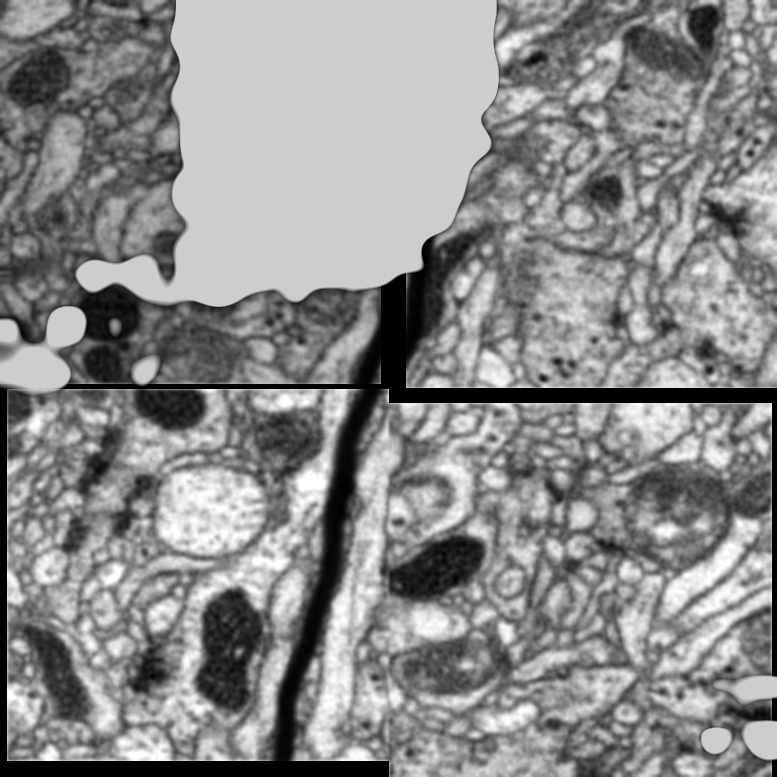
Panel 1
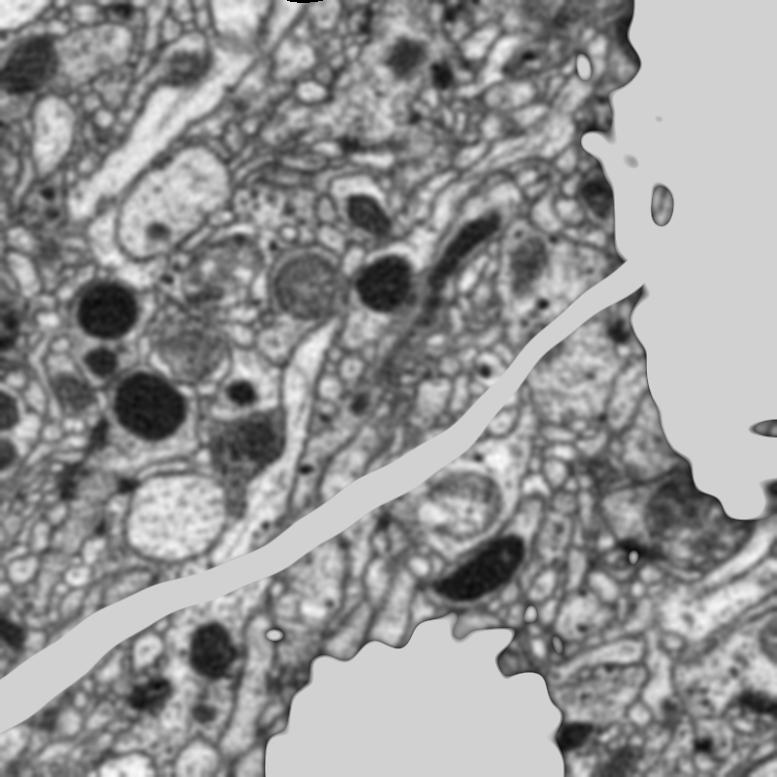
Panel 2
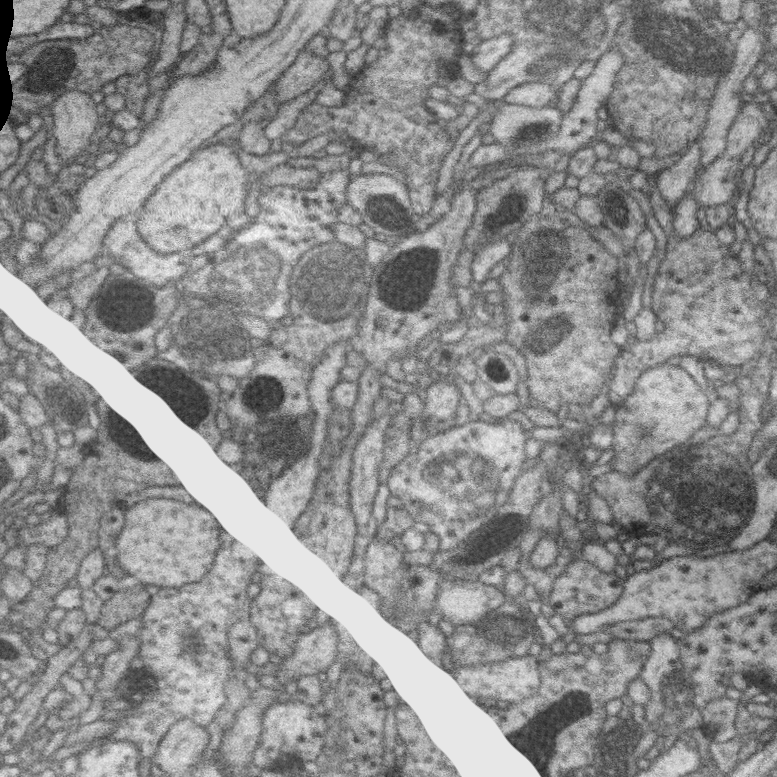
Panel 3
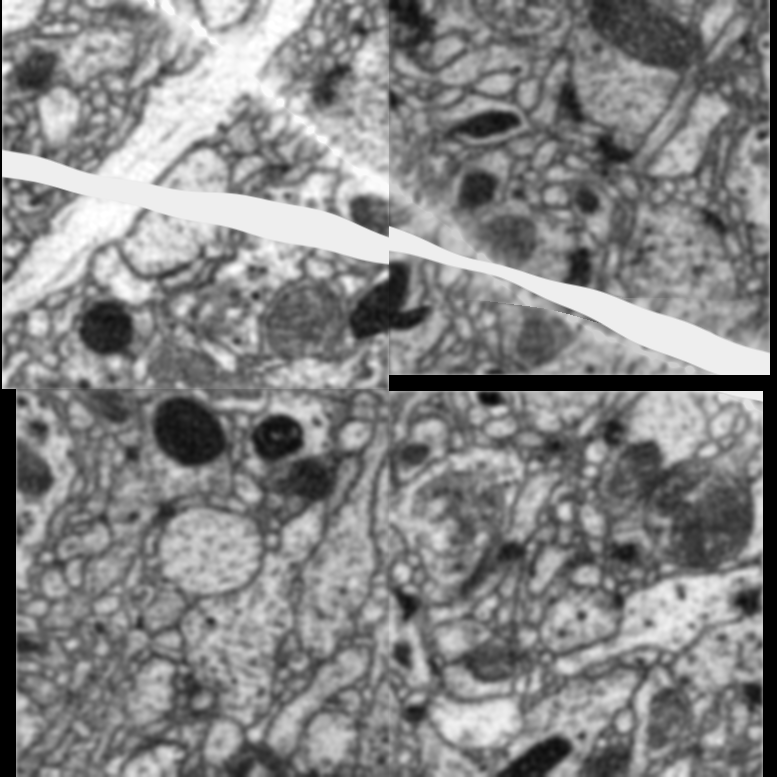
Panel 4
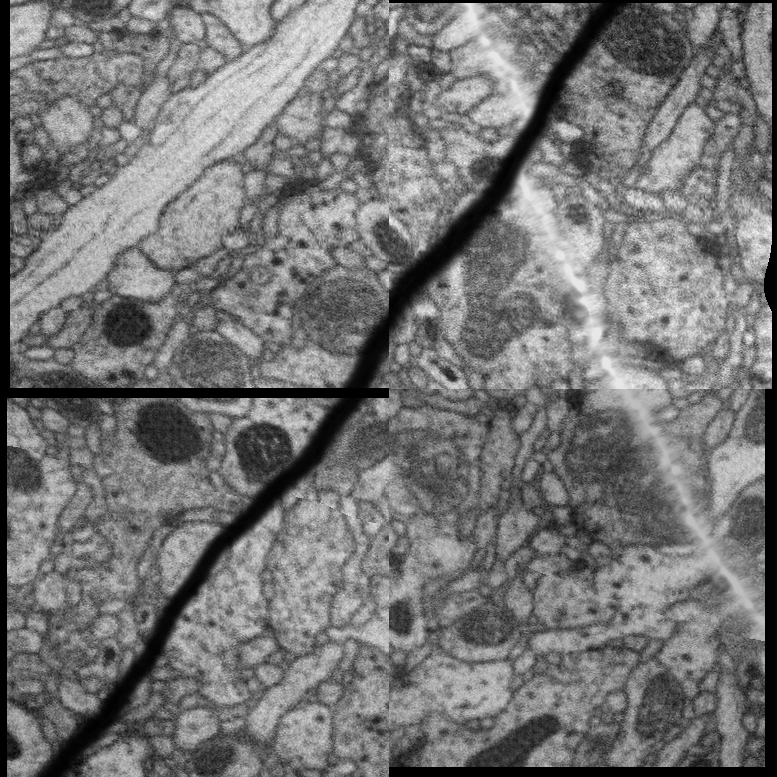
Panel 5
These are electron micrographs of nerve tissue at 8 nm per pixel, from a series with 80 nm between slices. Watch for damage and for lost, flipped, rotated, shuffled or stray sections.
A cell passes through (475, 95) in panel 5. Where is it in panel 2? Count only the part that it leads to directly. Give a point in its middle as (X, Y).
(476, 48)

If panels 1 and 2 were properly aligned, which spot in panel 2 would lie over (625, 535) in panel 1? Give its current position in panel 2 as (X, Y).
(649, 537)

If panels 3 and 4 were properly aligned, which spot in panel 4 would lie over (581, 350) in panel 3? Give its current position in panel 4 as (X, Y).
(587, 354)

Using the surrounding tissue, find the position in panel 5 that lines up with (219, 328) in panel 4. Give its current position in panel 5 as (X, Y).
(245, 318)

